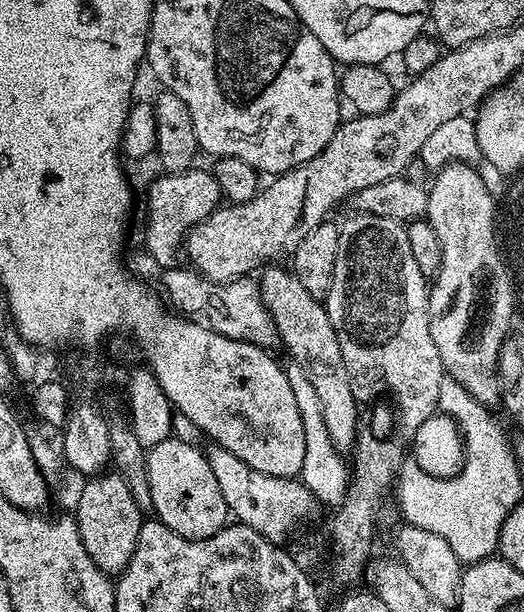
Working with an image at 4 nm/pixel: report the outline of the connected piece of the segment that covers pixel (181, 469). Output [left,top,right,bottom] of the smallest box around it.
[147,436,229,538]

